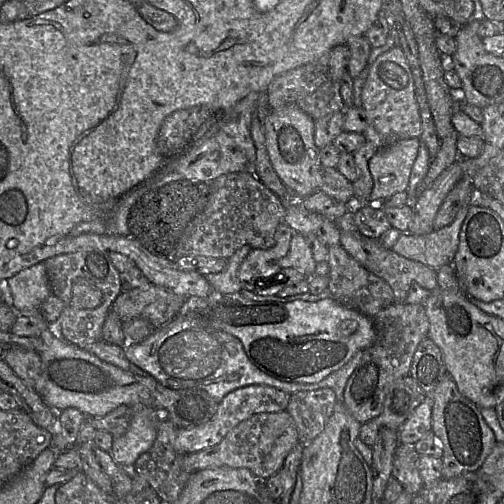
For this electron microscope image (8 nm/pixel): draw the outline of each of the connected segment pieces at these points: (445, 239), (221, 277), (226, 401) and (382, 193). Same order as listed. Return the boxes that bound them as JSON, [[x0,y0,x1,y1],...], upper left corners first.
[[392,206,469,271],[206,245,253,295],[174,385,291,454],[369,138,420,205]]

